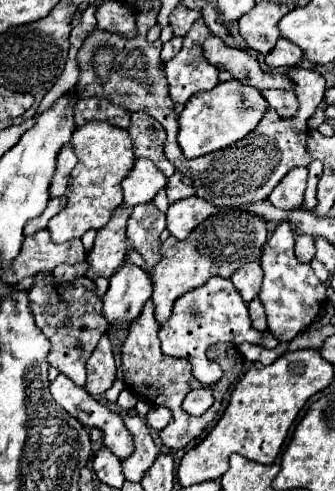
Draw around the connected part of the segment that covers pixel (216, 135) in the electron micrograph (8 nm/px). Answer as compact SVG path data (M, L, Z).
M236 79L218 83L210 91L196 93L184 105L184 109L178 117L180 149L186 159L194 159L194 157L224 149L224 147L244 139L248 133L252 133L266 111L268 111L268 103L262 97L262 93L256 91L256 87L248 87Z

